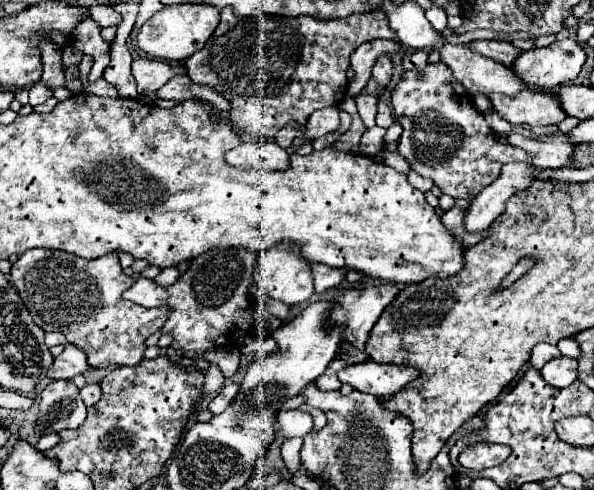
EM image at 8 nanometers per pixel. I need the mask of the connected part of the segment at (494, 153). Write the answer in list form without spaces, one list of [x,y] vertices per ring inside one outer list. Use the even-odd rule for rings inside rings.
[[[442,62],[428,64],[422,78],[414,72],[404,72],[402,80],[392,90],[392,108],[396,122],[404,128],[398,140],[398,152],[408,160],[410,168],[420,176],[430,178],[452,198],[472,200],[498,178],[504,164],[532,158],[526,150],[496,140],[494,130],[472,106],[470,94],[466,94],[462,84]]]

